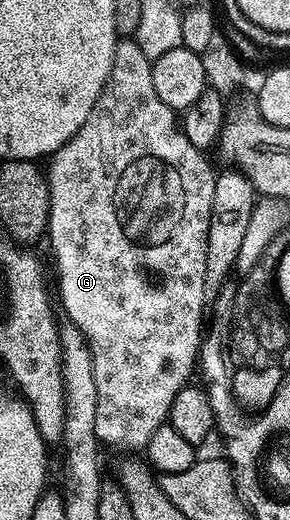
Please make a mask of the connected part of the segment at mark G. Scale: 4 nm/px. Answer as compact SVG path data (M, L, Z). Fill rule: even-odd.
M119 40L115 43L113 64L93 112L81 124L81 128L55 154L50 155L51 171L46 171L47 191L51 193L51 217L47 220L47 229L51 246L55 252L55 262L59 268L59 298L63 301L63 310L67 313L66 321L76 326L87 339L87 347L93 356L93 380L97 380L97 416L95 417L95 435L104 447L139 446L146 447L147 442L168 421L173 396L192 381L191 373L201 358L199 337L203 334L203 307L208 305L205 298L205 264L206 242L209 240L210 209L216 171L211 171L207 163L208 155L198 150L184 136L176 111L163 103L159 95L157 74L153 69L152 59L141 52L133 40Z

